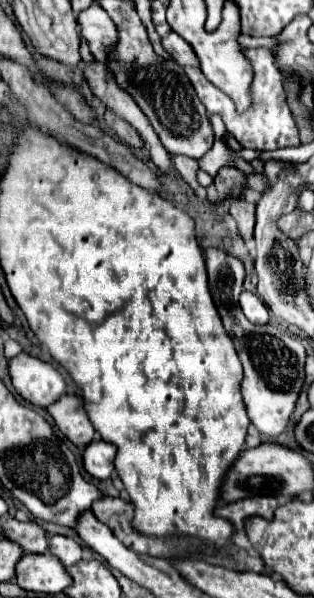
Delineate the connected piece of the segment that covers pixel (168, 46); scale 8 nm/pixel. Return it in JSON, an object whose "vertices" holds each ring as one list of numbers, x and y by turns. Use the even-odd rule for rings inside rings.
{"vertices":[[171,32,167,38,163,38,163,46,177,64,199,68,199,58,195,58,195,52,191,50,191,46,179,34]]}

